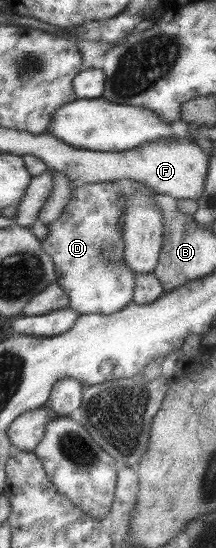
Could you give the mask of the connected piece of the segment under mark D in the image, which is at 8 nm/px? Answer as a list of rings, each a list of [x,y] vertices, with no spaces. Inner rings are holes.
[[[75,183],[60,217],[46,224],[48,234],[44,240],[40,240],[42,250],[53,262],[55,283],[66,293],[67,307],[79,315],[108,315],[122,310],[131,303],[134,274],[123,263],[123,240],[121,231],[117,228],[117,218],[121,214],[119,200],[119,186],[114,183]]]

